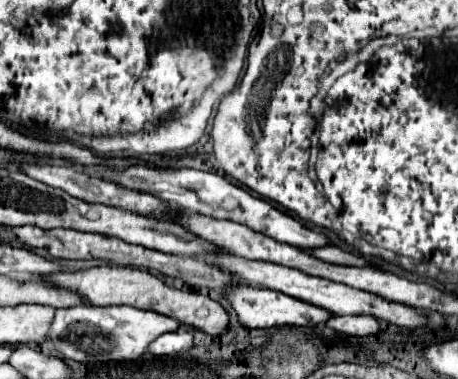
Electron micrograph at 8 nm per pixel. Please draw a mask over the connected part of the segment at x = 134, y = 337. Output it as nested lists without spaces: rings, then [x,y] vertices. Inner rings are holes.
[[[77,305],[55,311],[55,317],[49,325],[47,341],[53,341],[55,351],[59,351],[63,359],[73,359],[83,363],[133,361],[149,347],[151,341],[155,341],[159,335],[167,331],[175,331],[177,327],[179,327],[177,319],[129,305],[111,305],[111,307]]]

